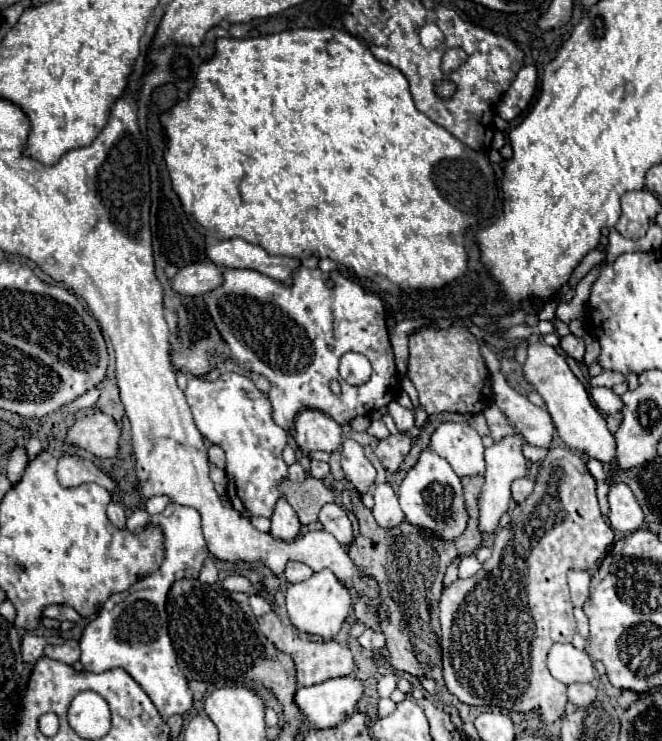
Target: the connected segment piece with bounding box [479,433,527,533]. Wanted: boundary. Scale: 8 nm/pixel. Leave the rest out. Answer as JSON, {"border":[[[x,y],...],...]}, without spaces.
{"border":[[[515,433],[513,439],[511,437],[503,437],[497,441],[493,447],[485,449],[485,463],[487,463],[487,471],[485,471],[485,485],[481,491],[481,499],[479,499],[479,529],[485,531],[495,531],[499,525],[499,517],[509,509],[509,501],[511,501],[511,481],[515,481],[517,477],[525,477],[527,475],[527,459],[523,455],[523,435]]]}

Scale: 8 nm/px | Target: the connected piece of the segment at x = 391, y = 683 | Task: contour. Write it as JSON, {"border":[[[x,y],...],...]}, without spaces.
{"border":[[[389,673],[389,675],[383,675],[377,683],[377,691],[379,691],[379,697],[389,697],[393,693],[393,689],[397,687],[397,675],[395,673]]]}

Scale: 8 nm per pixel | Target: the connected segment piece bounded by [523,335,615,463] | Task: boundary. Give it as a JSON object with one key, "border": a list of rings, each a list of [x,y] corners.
{"border":[[[539,335],[529,337],[527,361],[523,365],[523,371],[525,371],[525,379],[545,399],[547,411],[551,413],[551,419],[555,423],[555,429],[557,429],[561,441],[577,453],[585,453],[601,463],[613,463],[615,461],[615,437],[607,429],[605,419],[593,407],[585,387],[571,373],[565,359],[553,347],[539,343]]]}

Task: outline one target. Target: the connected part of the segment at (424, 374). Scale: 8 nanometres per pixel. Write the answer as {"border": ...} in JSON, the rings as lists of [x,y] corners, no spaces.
{"border":[[[465,327],[421,329],[409,337],[407,377],[419,393],[419,405],[429,413],[481,413],[493,399],[491,377],[479,353],[479,343]]]}

